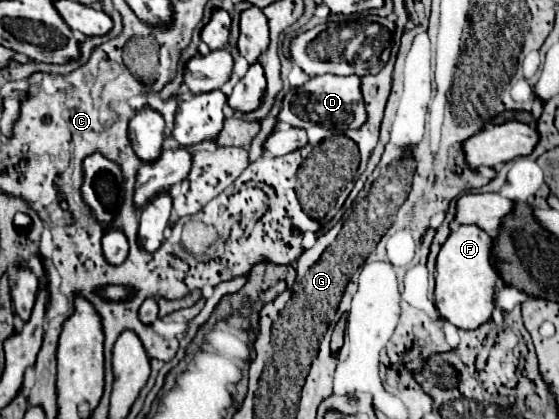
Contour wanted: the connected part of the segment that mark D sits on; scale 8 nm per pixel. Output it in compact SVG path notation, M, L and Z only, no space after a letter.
M357 75L311 77L297 91L289 91L283 97L283 105L277 113L277 121L289 123L291 127L299 127L299 129L309 129L313 125L321 125L325 129L337 129L337 131L359 129L367 121L363 97L361 97L361 91L359 91L359 77Z

